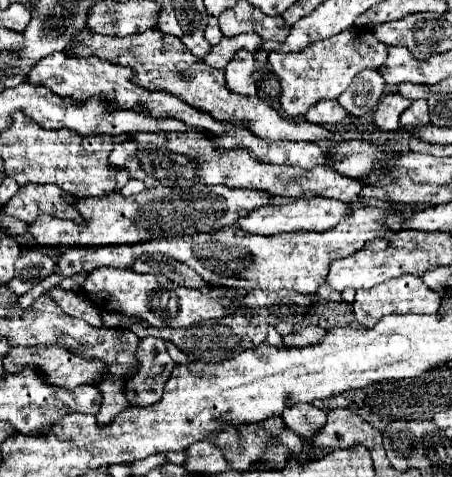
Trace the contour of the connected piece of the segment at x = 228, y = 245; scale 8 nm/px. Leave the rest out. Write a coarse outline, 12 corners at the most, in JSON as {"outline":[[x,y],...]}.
{"outline":[[352,207],[328,231],[158,237],[68,247],[28,293],[146,255],[246,291],[316,293],[336,259],[390,235],[386,211]]}

